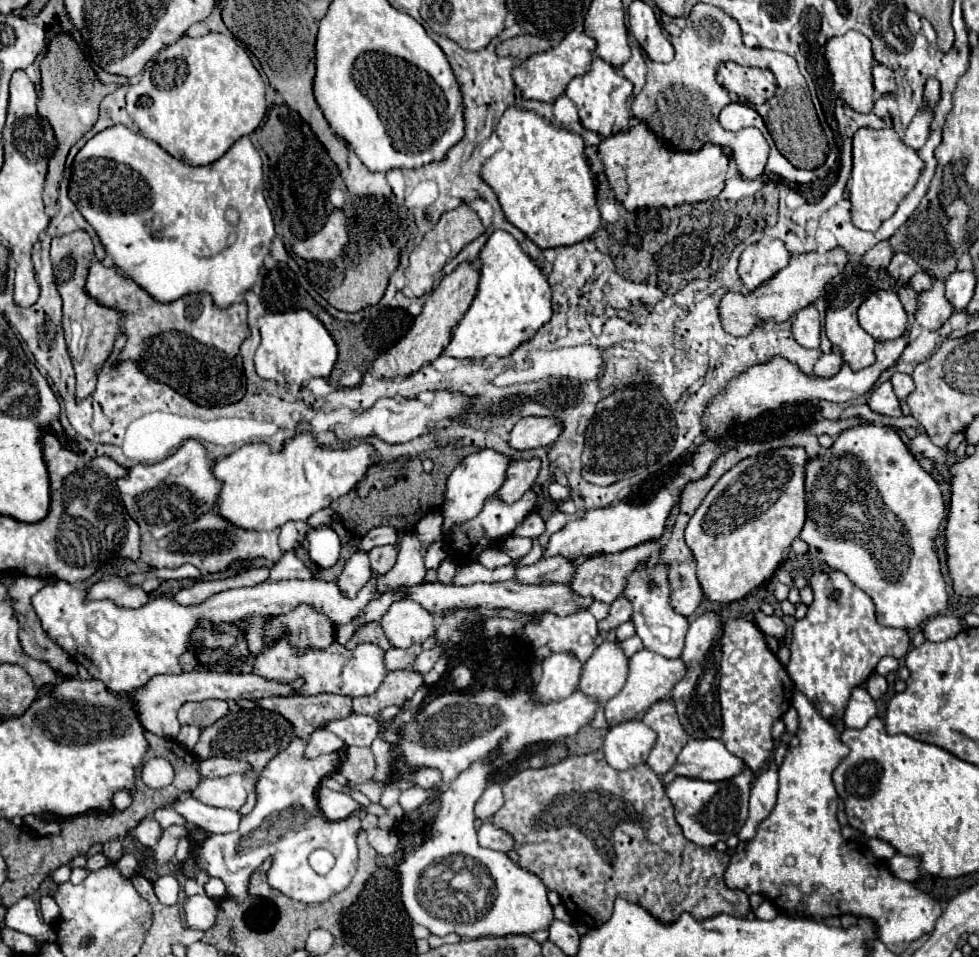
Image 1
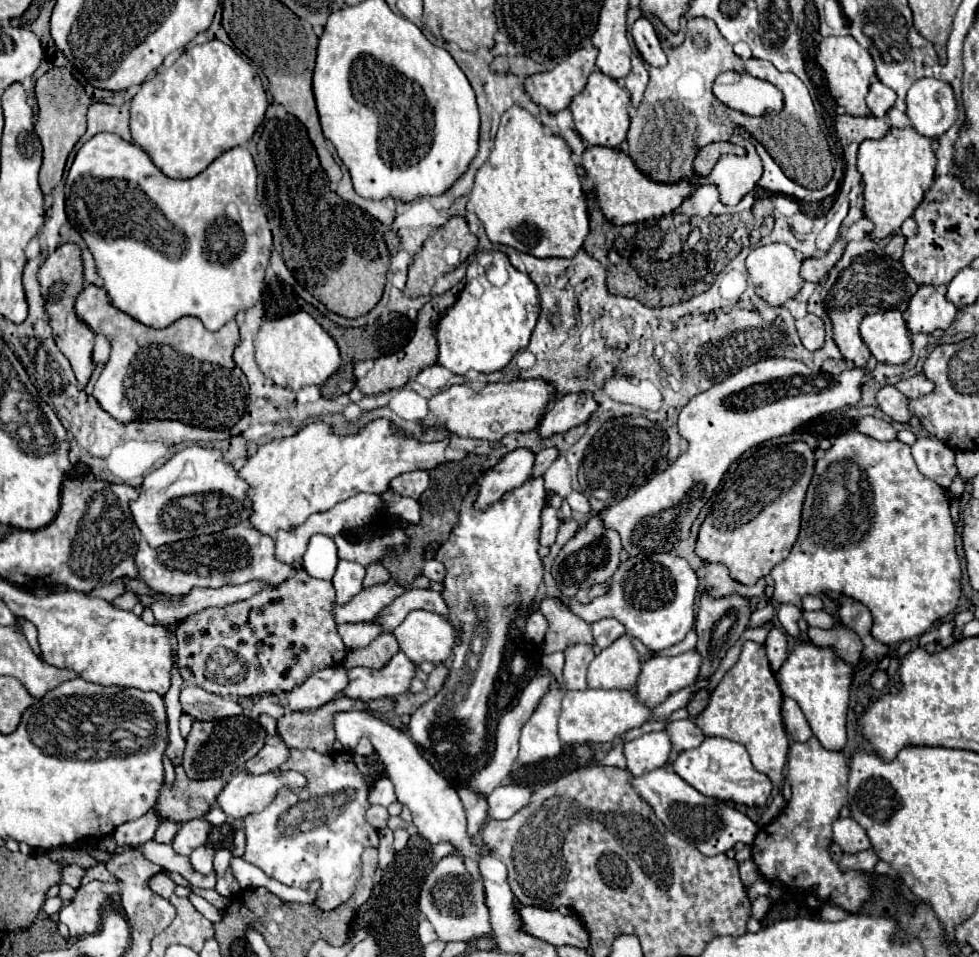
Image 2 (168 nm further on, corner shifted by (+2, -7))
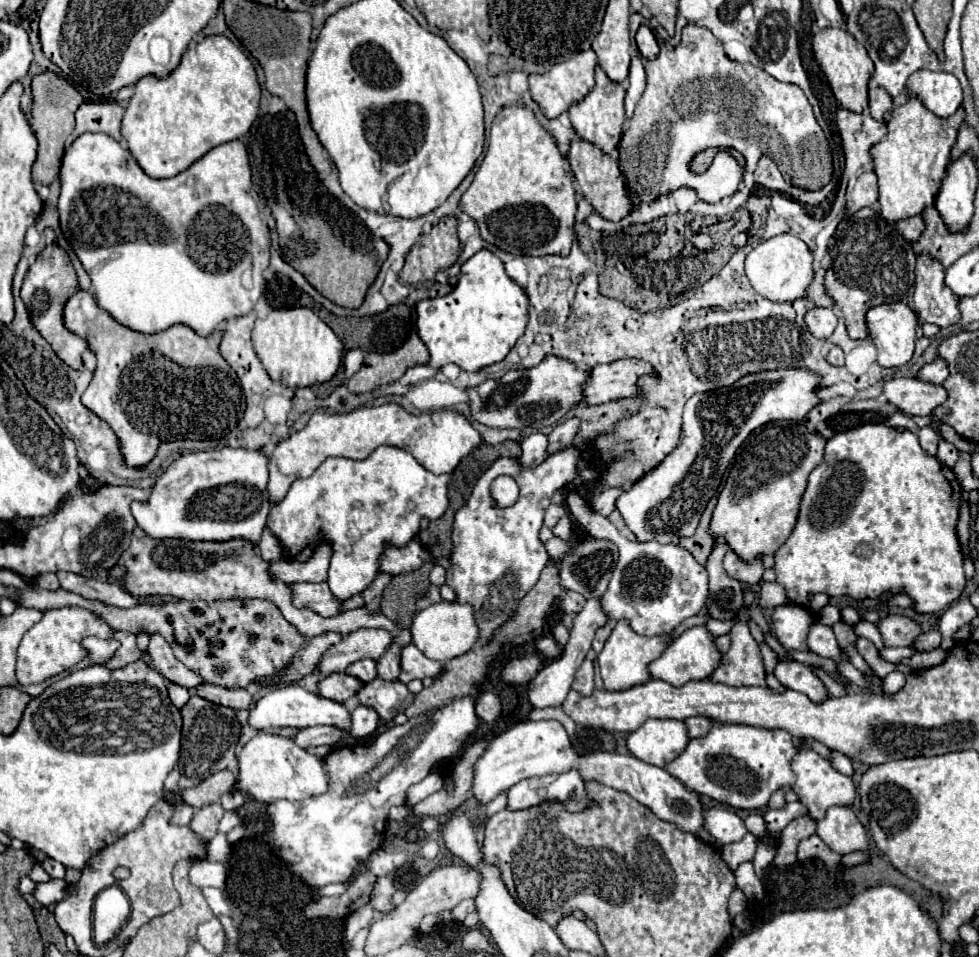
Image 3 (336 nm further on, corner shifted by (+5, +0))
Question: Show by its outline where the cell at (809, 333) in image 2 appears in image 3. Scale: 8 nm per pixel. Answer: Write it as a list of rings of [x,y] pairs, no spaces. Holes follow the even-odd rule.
[[[812,308],[806,312],[804,320],[806,320],[808,332],[822,340],[826,340],[834,332],[836,322],[838,322],[836,314],[830,308]]]

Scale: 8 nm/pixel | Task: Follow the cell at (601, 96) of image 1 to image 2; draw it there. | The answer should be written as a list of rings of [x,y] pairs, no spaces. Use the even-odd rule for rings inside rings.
[[[593,71],[587,87],[583,89],[583,93],[579,93],[569,109],[573,115],[573,123],[575,123],[575,131],[581,135],[583,141],[587,141],[589,145],[599,145],[599,147],[619,147],[625,137],[627,137],[627,129],[629,129],[629,93],[627,89],[623,89],[615,79],[603,75],[601,71]]]

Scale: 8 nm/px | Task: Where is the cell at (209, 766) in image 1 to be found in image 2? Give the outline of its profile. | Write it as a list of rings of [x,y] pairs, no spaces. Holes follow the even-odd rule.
[[[279,739],[275,741],[273,745],[267,743],[253,759],[249,759],[245,763],[245,767],[241,769],[247,769],[247,771],[271,771],[271,769],[277,769],[281,767],[285,761],[289,761],[289,747]]]

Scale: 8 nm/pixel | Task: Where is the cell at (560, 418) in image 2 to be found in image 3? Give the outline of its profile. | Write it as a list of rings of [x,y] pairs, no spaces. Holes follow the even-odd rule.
[[[618,360],[612,364],[598,364],[590,368],[582,396],[584,404],[604,404],[636,396],[636,378],[640,374],[652,374],[652,366],[642,360]]]

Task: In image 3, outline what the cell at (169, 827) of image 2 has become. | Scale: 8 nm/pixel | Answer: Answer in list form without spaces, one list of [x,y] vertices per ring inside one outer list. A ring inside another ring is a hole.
[[[178,804],[174,806],[174,814],[172,814],[172,824],[176,826],[186,826],[194,816],[194,808],[188,804]]]

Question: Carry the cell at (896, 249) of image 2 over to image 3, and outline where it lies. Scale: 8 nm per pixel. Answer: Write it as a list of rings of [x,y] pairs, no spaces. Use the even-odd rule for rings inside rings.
[[[912,216],[912,218],[904,218],[900,222],[896,222],[896,232],[908,240],[908,242],[914,242],[920,238],[924,230],[924,222],[922,222],[922,216]]]

